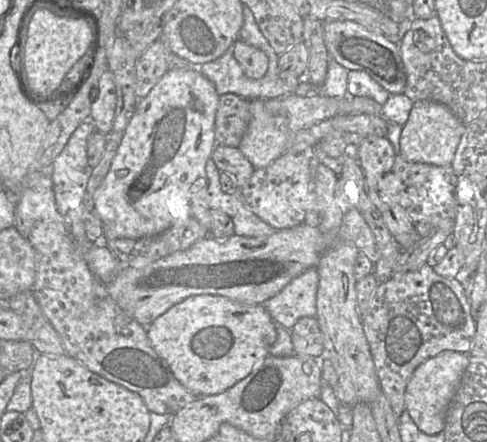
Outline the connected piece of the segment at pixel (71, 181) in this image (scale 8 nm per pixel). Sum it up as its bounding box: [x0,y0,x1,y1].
[51,121,96,246]

